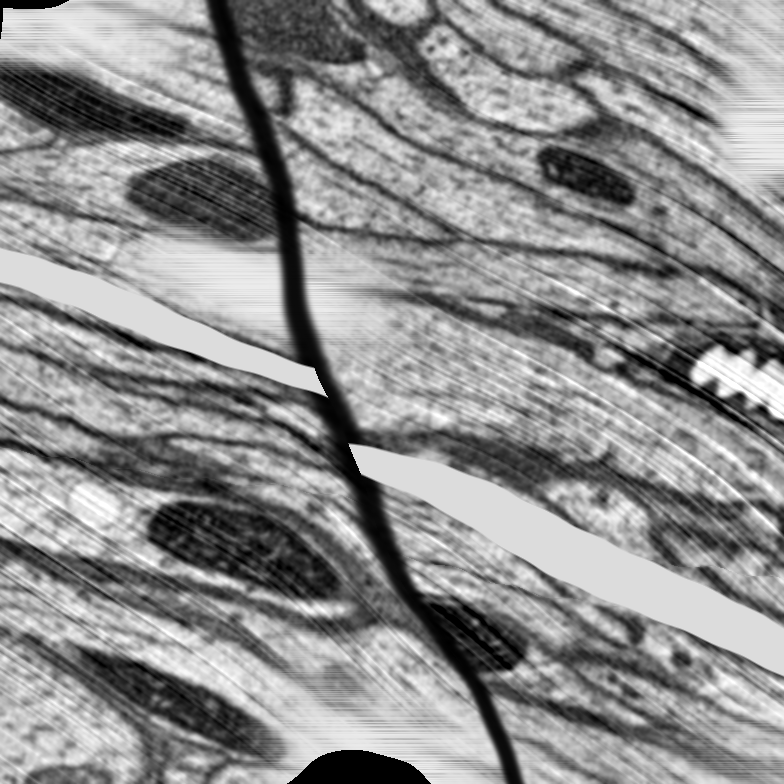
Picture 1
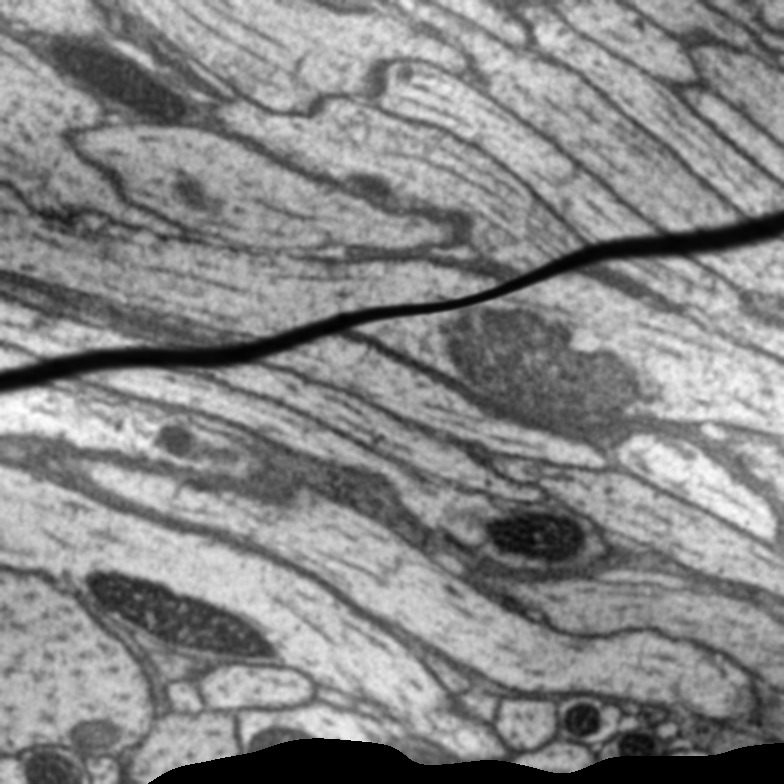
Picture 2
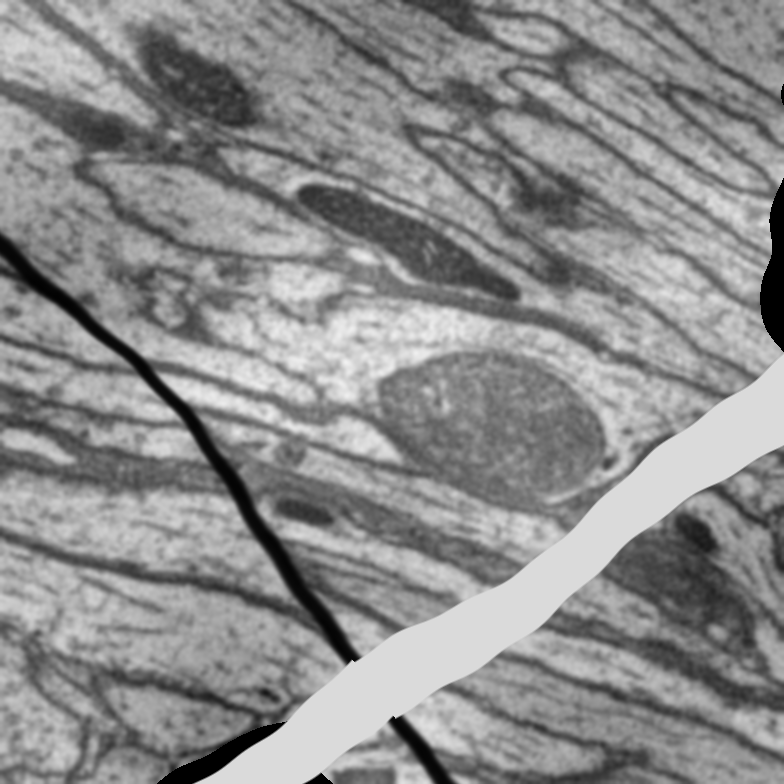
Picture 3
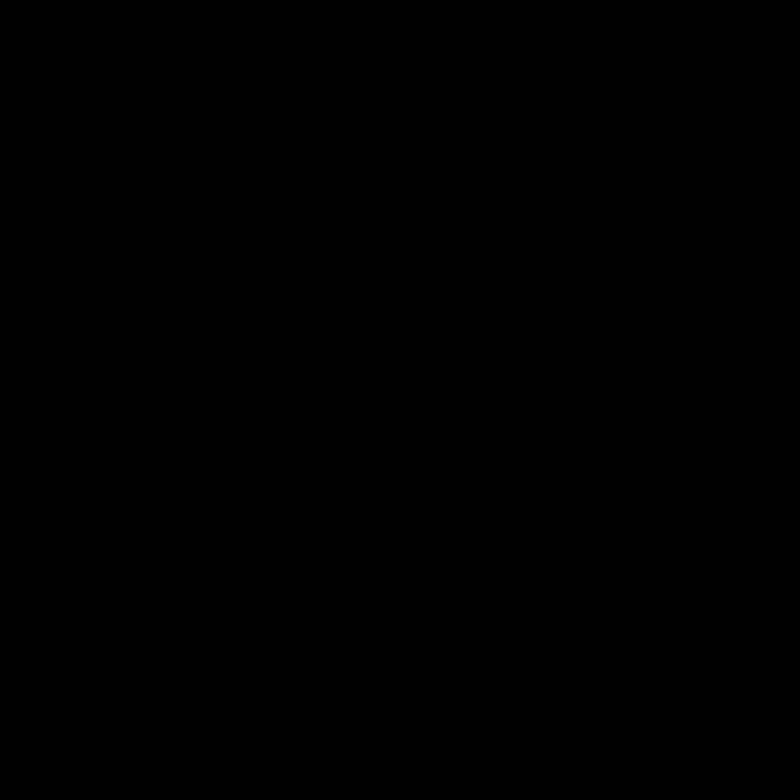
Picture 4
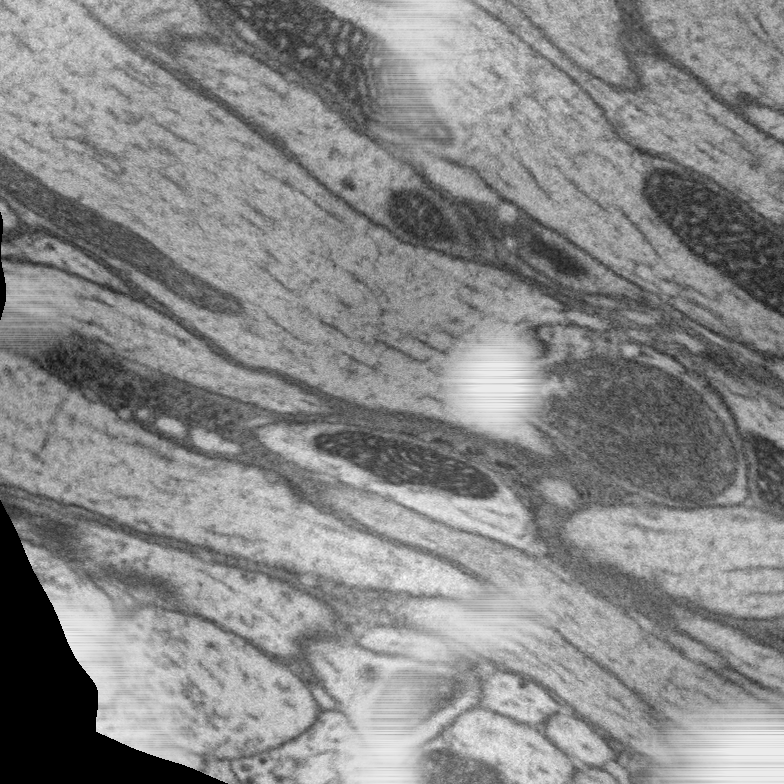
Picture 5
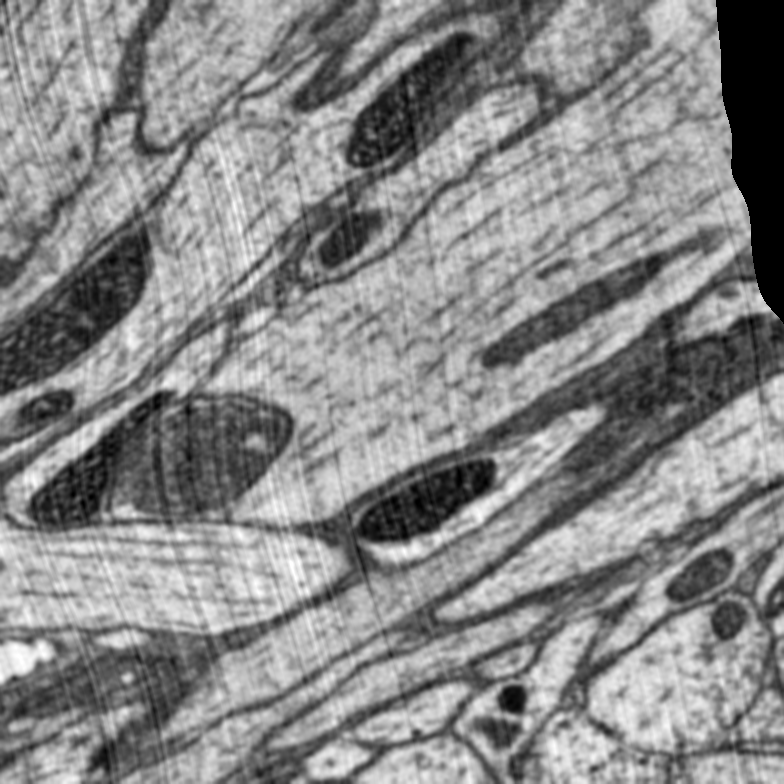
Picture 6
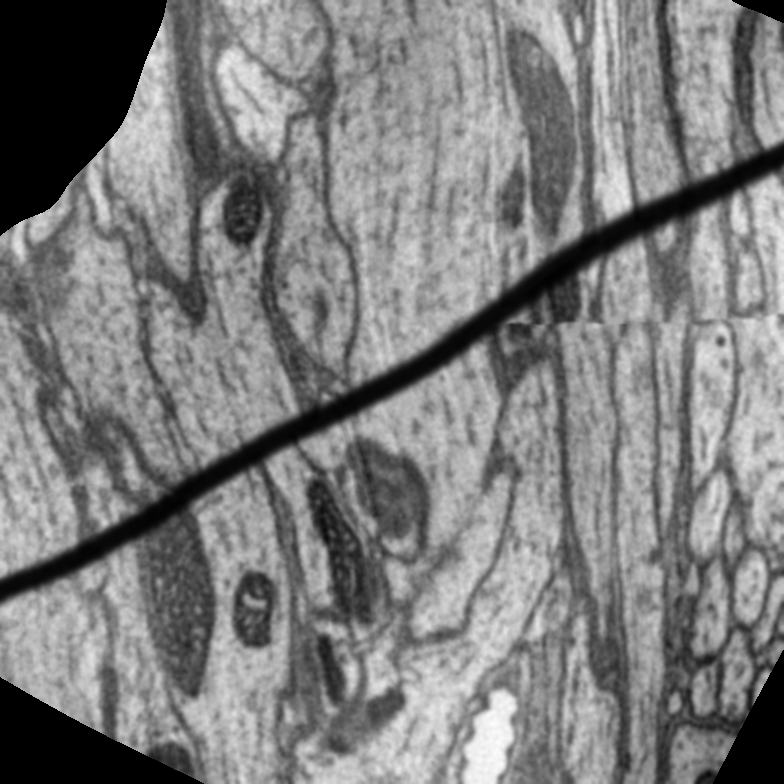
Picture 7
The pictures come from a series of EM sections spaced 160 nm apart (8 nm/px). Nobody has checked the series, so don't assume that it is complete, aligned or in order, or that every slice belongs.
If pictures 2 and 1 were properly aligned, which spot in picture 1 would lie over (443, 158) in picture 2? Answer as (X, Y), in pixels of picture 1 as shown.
(399, 204)

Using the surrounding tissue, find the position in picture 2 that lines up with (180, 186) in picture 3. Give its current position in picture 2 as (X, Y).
(237, 173)

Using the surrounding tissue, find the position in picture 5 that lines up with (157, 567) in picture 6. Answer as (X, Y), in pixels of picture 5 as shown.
(704, 555)

